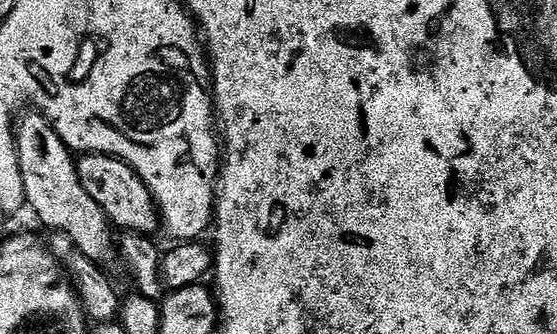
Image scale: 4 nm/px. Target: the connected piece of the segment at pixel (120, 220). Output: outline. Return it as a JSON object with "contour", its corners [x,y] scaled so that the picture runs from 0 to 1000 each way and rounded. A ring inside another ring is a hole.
{"contour":[[[147,464],[138,479],[144,554],[151,554],[151,578],[187,626],[206,683],[219,680],[221,695],[253,692],[282,695],[287,680],[284,611],[276,605],[266,554],[259,554],[253,530],[223,482],[205,476],[197,464]]]}

